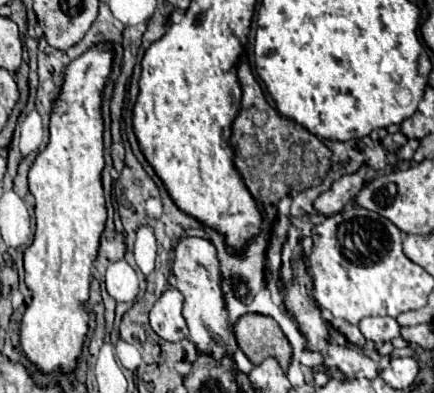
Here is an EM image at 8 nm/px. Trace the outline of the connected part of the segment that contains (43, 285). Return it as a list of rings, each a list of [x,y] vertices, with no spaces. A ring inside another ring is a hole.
[[[95,45],[95,49],[71,61],[63,93],[55,101],[49,145],[37,155],[29,171],[37,231],[31,247],[25,251],[25,283],[33,293],[33,301],[21,321],[21,347],[45,373],[75,369],[87,335],[89,317],[85,301],[89,297],[93,257],[97,257],[99,237],[107,219],[101,187],[101,171],[105,167],[101,93],[111,71],[111,61],[107,45]]]

